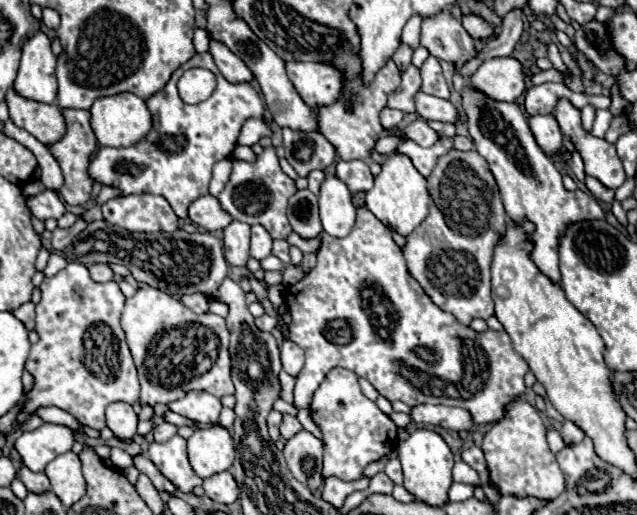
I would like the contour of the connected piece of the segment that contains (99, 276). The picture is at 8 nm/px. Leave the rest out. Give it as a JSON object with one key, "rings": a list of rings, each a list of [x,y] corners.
{"rings":[[[90,264],[88,270],[90,270],[90,278],[94,282],[110,282],[114,278],[112,270],[108,268],[108,264]]]}

